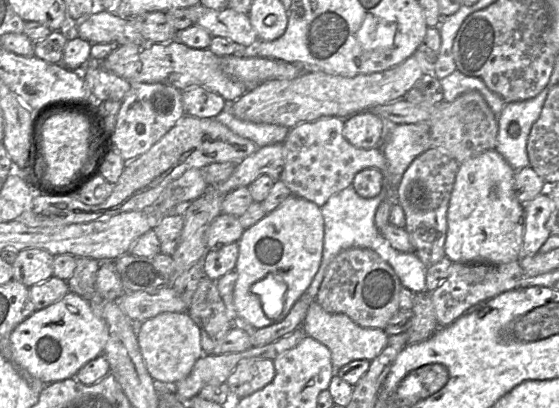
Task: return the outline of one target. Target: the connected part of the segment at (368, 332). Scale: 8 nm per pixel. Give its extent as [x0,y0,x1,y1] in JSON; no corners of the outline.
[302,300,388,369]

